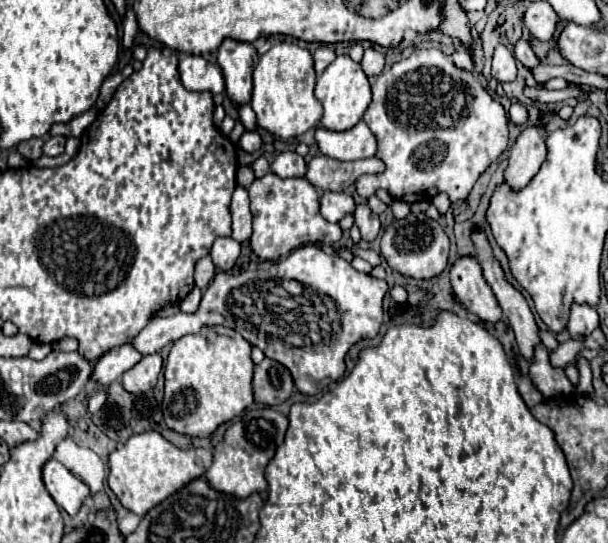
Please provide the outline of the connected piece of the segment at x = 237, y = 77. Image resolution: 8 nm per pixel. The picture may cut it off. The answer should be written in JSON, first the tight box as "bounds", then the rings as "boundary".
{"bounds":[219,39,259,105],"boundary":[[[225,39],[219,47],[219,67],[225,77],[225,93],[235,105],[249,103],[251,99],[251,73],[259,61],[259,53],[251,43]]]}

